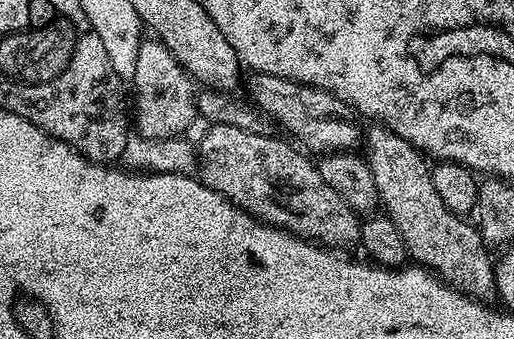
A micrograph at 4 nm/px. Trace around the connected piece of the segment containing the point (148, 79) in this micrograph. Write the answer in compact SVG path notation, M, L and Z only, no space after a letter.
M157 37L143 38L136 53L132 95L133 98L134 95L138 98L136 131L145 139L167 139L173 135L182 135L190 123L190 118L195 118L195 80L191 79L190 74L176 61L176 57L172 57L170 50Z

